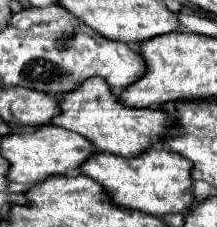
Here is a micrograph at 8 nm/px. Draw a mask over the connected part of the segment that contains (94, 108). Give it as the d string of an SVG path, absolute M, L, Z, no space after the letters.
M100 78L84 80L84 84L78 84L72 92L64 92L64 96L58 100L58 108L60 114L52 118L52 124L84 136L96 146L96 150L128 158L138 156L142 150L162 142L166 128L172 122L158 108L128 108L120 104L110 86Z

